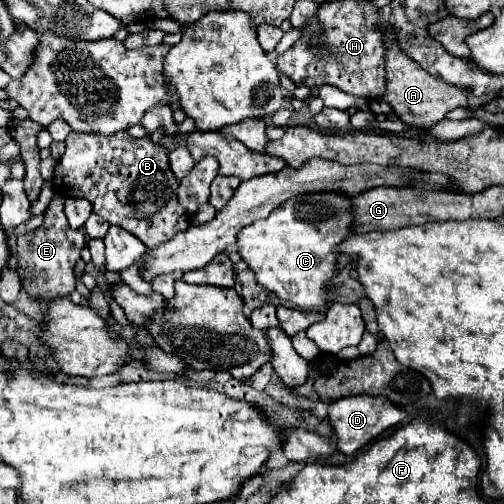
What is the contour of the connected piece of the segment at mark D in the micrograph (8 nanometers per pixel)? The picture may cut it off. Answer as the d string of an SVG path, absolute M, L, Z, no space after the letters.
M350 395L350 397L336 399L334 403L328 405L328 421L334 429L334 435L338 441L338 451L342 451L346 455L356 453L358 449L362 449L364 445L374 441L382 431L398 425L404 417L406 417L406 413L402 409L398 409L396 405L392 405L392 401L388 401L386 397Z

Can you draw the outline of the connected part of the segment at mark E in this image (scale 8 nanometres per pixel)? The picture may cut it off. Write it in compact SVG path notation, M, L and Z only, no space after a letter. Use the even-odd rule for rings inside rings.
M54 195L52 203L44 211L44 225L36 231L24 233L18 237L18 275L22 287L32 295L46 301L64 297L74 291L76 277L74 265L80 259L80 251L86 245L86 233L82 229L72 229L64 215L64 197Z

